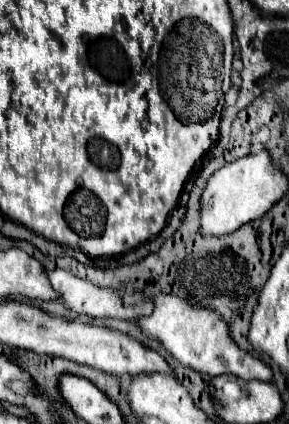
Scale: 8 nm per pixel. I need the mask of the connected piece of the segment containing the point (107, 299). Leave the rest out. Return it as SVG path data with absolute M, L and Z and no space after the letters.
M54 269L52 273L46 271L46 277L50 281L50 285L54 287L54 291L58 291L58 297L62 299L62 303L72 311L72 313L84 313L90 319L98 319L98 317L116 317L116 319L136 319L142 315L150 313L150 303L140 305L140 307L124 307L122 303L122 295L114 293L112 289L102 289L96 287L84 279L74 277L70 271L64 269Z

